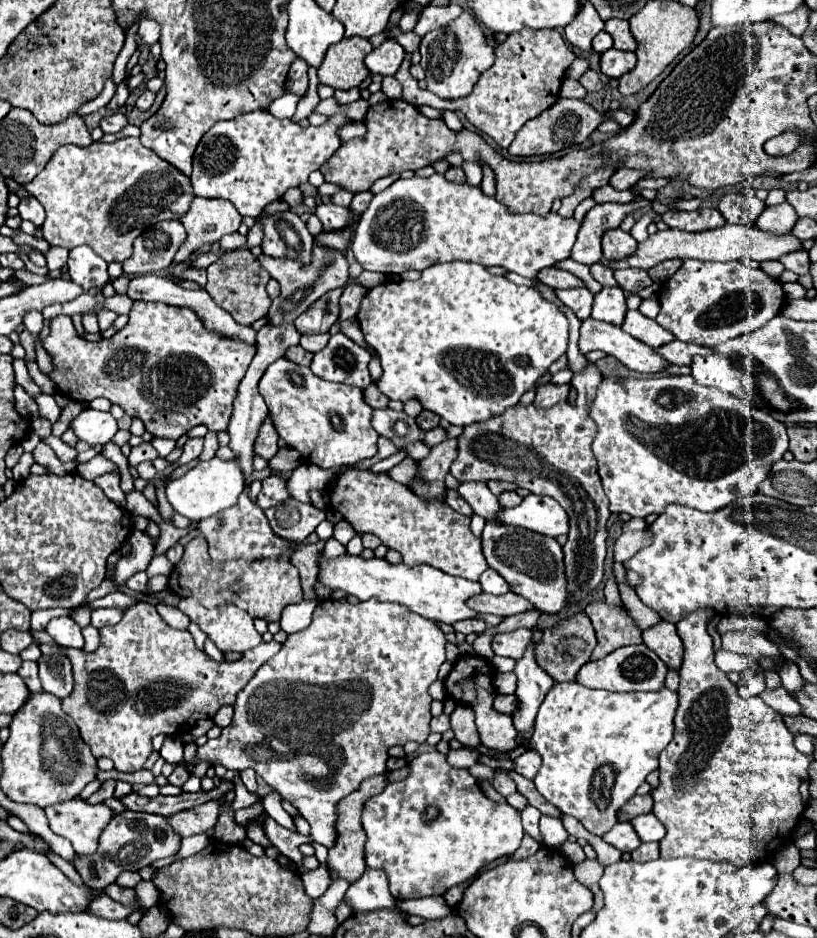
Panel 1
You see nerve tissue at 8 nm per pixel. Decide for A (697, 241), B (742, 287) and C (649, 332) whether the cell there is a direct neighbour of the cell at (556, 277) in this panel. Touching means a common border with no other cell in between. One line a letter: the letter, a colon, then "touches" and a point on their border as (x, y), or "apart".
A: apart
B: apart
C: apart

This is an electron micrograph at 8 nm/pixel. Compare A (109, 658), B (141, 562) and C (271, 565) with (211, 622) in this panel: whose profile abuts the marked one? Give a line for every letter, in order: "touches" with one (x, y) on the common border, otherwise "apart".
A: touches (252, 647)
B: apart
C: touches (218, 605)

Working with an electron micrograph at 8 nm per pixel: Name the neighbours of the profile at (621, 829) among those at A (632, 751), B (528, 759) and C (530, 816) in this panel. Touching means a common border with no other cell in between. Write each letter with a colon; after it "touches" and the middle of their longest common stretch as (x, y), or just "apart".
A: touches (608, 830)
B: apart
C: apart

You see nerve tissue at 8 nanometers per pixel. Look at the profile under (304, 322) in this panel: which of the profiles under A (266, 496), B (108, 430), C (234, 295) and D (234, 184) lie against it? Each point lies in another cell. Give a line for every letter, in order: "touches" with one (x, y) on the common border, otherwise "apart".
A: apart
B: apart
C: apart
D: apart

